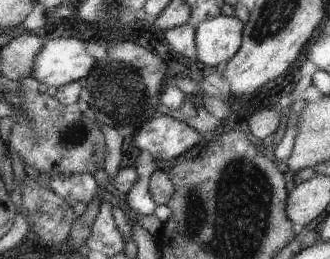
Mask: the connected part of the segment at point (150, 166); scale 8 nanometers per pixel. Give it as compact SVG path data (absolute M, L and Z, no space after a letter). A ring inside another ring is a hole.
M141 151L141 155L137 157L137 163L135 163L137 181L133 183L131 191L125 195L125 205L133 215L147 217L147 215L155 213L157 205L149 197L149 179L157 169L161 169L159 161L153 161L145 151Z

